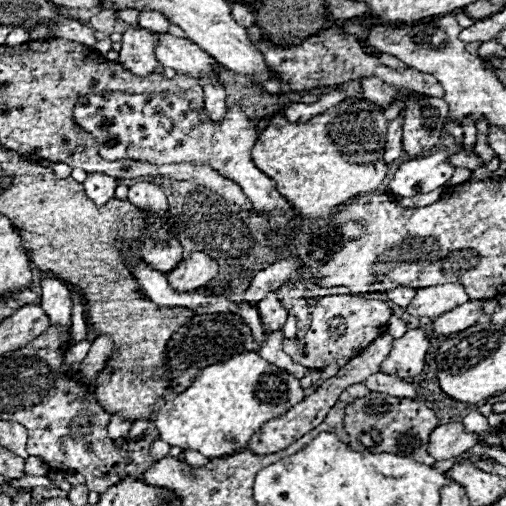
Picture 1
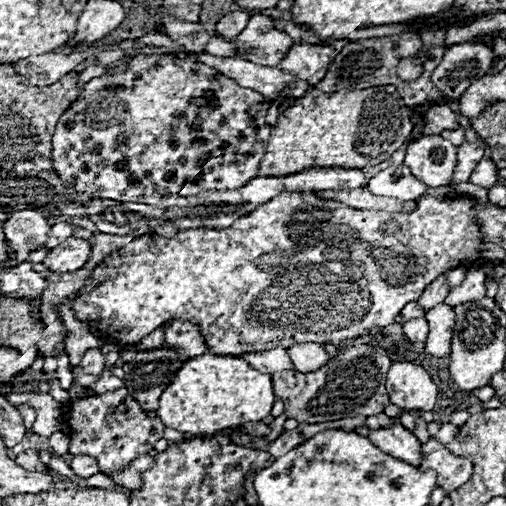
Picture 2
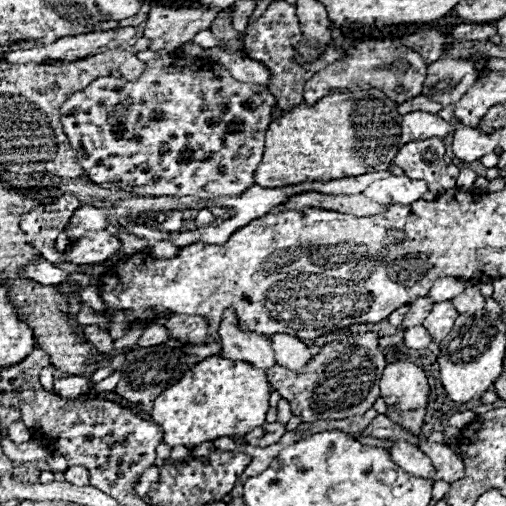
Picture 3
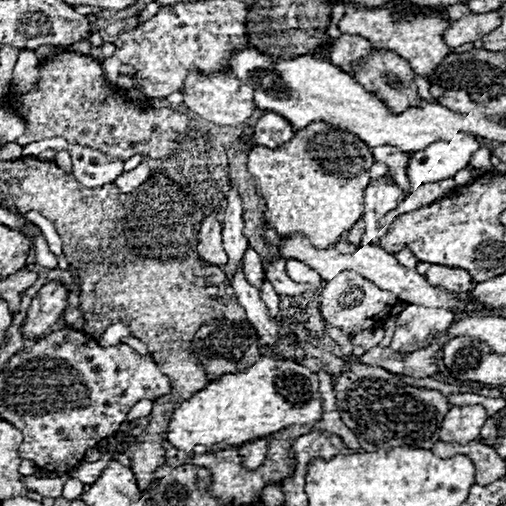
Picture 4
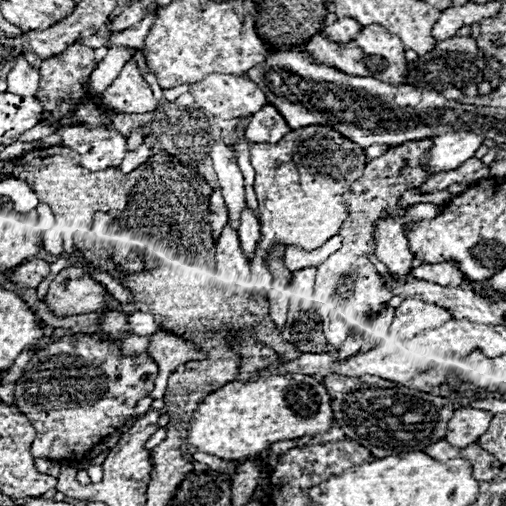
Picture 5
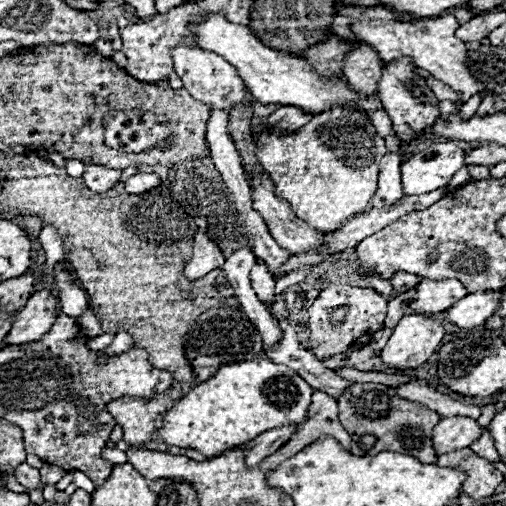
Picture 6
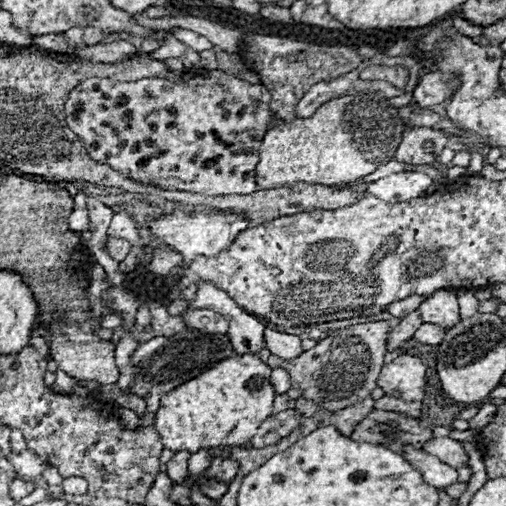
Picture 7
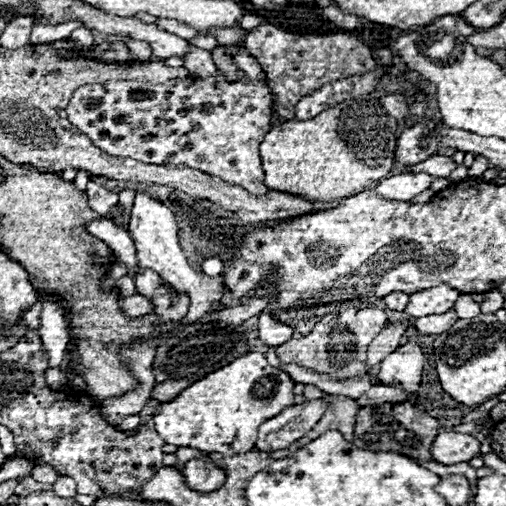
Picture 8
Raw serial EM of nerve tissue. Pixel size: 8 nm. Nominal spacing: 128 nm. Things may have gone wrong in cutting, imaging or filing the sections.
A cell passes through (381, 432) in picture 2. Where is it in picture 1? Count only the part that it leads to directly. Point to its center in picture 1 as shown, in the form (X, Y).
(455, 505)

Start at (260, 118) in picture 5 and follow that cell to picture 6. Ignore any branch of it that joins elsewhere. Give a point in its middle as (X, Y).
(287, 119)

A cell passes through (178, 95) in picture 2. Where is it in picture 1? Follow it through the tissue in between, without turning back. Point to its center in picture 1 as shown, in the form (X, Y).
(160, 129)

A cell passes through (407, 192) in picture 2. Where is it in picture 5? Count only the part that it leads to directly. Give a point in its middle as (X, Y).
(448, 151)

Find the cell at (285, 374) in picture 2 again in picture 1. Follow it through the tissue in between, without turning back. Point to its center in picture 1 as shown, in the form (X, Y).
(343, 326)

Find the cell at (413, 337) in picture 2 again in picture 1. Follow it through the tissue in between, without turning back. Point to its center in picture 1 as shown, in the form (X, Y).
(464, 316)

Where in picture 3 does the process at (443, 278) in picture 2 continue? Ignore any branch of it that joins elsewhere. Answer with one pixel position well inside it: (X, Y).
(419, 310)

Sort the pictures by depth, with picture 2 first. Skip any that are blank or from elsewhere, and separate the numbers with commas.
2, 3, 7, 8, 1, 6, 4, 5

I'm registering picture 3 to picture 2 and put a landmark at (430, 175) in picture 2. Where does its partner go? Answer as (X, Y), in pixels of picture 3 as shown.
(424, 181)

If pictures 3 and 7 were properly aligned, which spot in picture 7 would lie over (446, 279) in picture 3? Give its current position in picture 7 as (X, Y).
(445, 278)

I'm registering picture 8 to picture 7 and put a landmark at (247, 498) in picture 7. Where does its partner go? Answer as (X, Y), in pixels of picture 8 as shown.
(252, 499)

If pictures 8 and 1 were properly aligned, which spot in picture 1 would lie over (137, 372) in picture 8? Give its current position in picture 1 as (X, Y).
(138, 368)

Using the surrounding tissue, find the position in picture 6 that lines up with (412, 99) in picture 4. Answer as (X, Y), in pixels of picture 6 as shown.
(416, 94)

